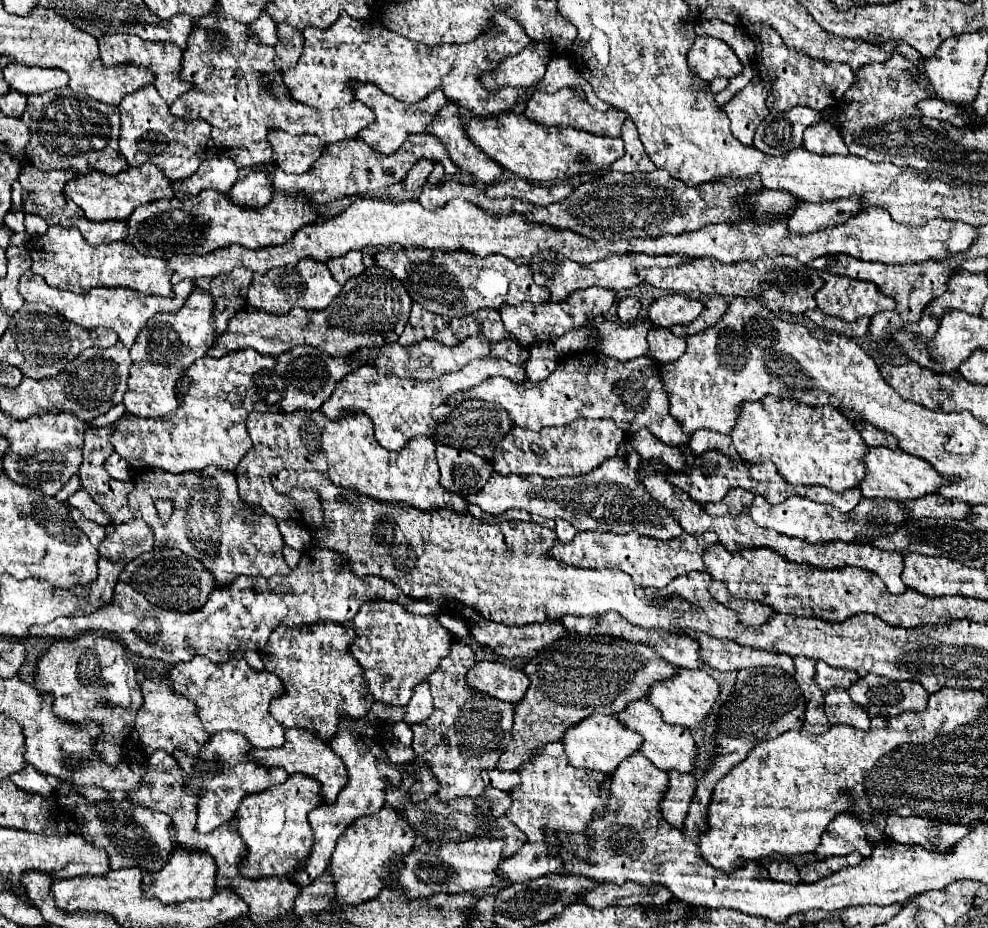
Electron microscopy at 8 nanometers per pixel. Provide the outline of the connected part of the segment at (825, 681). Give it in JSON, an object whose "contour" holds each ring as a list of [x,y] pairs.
{"contour":[[[817,662],[815,664],[813,682],[821,688],[823,694],[827,694],[829,690],[839,690],[839,688],[847,690],[857,678],[859,678],[859,674],[855,670],[833,668],[833,666],[827,666],[825,662]]]}

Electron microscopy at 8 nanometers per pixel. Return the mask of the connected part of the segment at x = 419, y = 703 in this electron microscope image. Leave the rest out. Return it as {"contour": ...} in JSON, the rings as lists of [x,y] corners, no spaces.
{"contour":[[[427,680],[417,684],[415,690],[413,690],[413,698],[409,700],[409,704],[405,706],[405,722],[407,724],[417,724],[417,722],[423,722],[433,710],[433,698],[431,698],[431,692],[429,692],[429,684]]]}

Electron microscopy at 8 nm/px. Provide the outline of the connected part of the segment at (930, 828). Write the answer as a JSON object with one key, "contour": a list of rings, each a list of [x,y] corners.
{"contour":[[[889,816],[885,826],[887,838],[901,844],[921,844],[931,850],[949,850],[957,838],[967,834],[967,826],[937,822],[921,816]]]}

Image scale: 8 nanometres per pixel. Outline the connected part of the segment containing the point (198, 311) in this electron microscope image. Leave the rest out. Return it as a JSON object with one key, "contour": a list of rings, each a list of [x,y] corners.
{"contour":[[[195,288],[181,310],[159,312],[147,320],[135,344],[131,346],[133,364],[129,370],[129,390],[123,400],[127,412],[141,418],[163,418],[165,414],[177,410],[175,396],[177,378],[187,366],[203,358],[213,344],[211,310],[213,310],[211,294],[207,290]]]}

